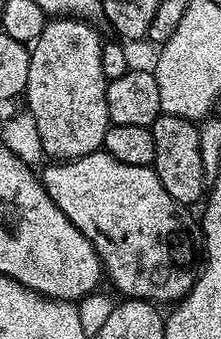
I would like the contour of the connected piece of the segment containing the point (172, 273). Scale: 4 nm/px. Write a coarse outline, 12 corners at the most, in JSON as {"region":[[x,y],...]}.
{"region":[[101,149],[42,171],[121,296],[196,284],[185,208]]}

